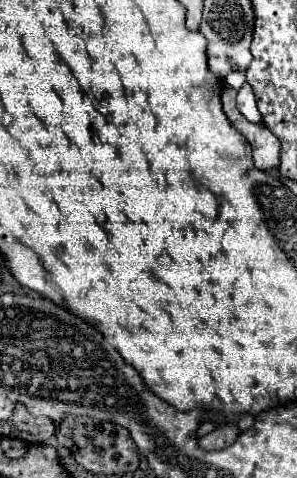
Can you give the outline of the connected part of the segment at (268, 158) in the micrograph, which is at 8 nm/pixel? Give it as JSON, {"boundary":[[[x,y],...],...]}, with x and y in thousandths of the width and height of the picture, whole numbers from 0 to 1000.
{"boundary":[[[754,180],[747,188],[747,222],[781,255],[781,264],[828,289],[828,297],[848,305],[848,331],[855,347],[875,356],[923,356],[943,347],[943,293],[889,264],[835,255],[795,226],[795,188],[774,180]]]}

